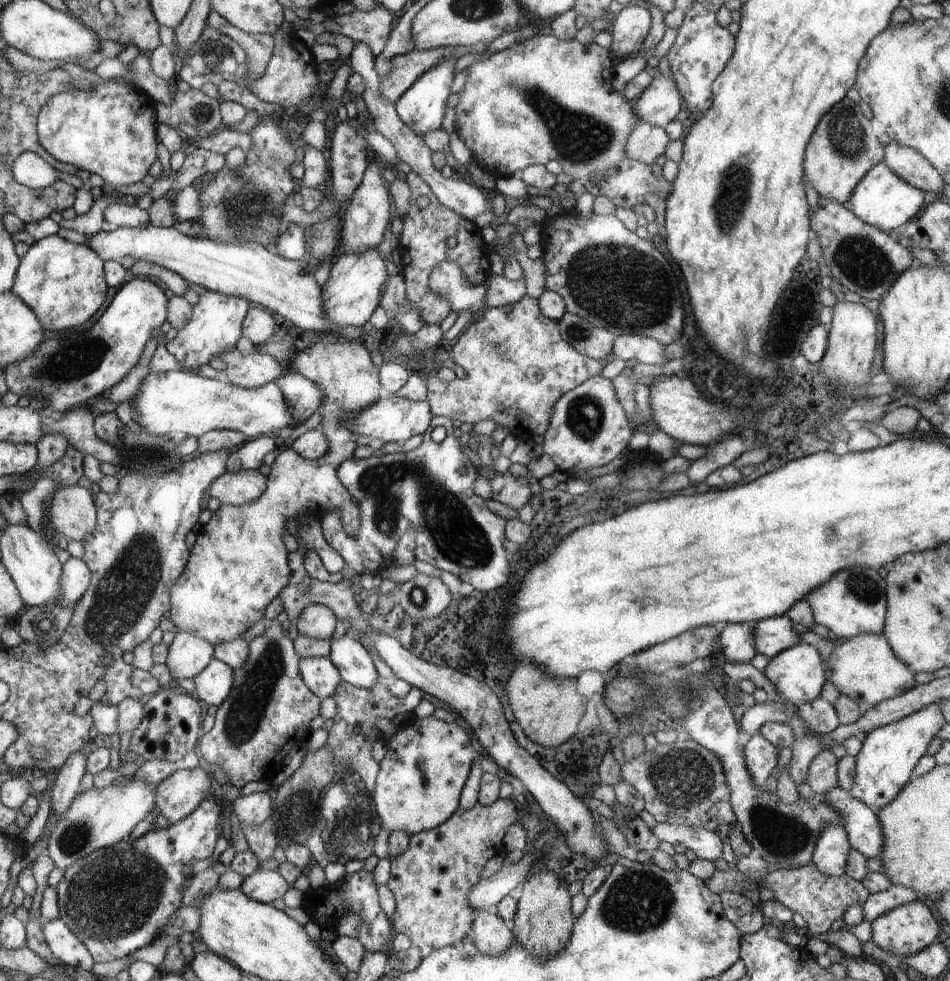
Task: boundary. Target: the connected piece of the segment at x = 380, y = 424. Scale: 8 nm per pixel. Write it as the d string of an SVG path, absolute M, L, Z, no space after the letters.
M383 394L380 400L376 400L376 404L371 404L368 408L360 410L356 416L352 416L352 420L348 420L348 424L352 424L352 429L359 436L370 436L370 438L378 438L384 442L404 443L408 438L423 434L431 427L432 412L430 412L428 400L413 401L406 400L394 396L394 394Z

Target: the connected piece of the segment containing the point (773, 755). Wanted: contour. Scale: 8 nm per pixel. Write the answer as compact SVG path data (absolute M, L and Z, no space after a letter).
M753 736L746 746L748 772L756 786L765 786L772 769L778 764L779 749L765 736Z

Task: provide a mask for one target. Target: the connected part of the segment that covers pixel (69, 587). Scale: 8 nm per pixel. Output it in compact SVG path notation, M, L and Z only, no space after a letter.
M70 557L63 564L63 596L62 600L54 606L67 608L68 605L76 606L84 592L90 586L91 571L82 559Z

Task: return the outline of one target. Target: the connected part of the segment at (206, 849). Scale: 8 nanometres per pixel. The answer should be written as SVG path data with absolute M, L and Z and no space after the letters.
M209 796L186 819L179 820L168 828L150 829L132 842L129 842L131 837L128 836L108 848L92 852L65 869L64 877L56 886L59 917L83 941L95 962L112 962L148 946L156 932L166 926L170 916L180 908L180 888L184 884L184 876L192 874L190 862L194 858L206 859L214 852L221 832L221 828L218 828L220 812L222 806L218 806L214 797Z

